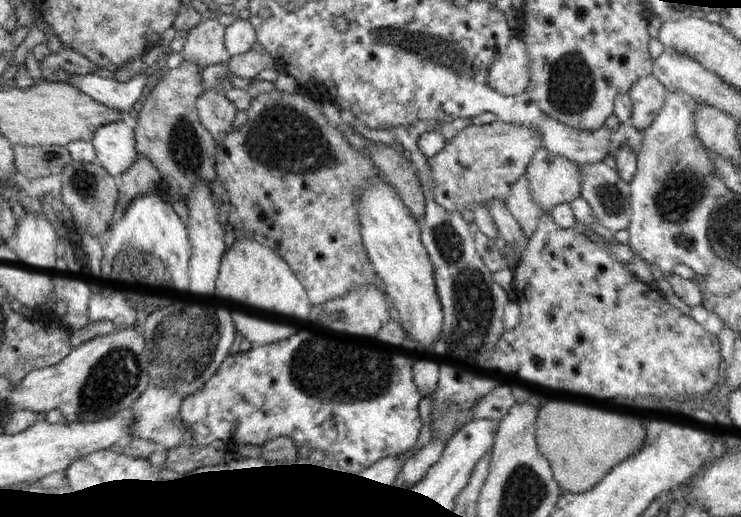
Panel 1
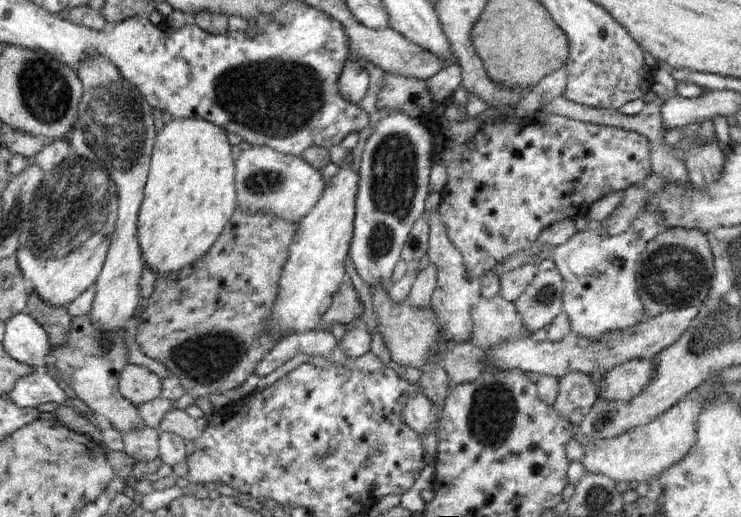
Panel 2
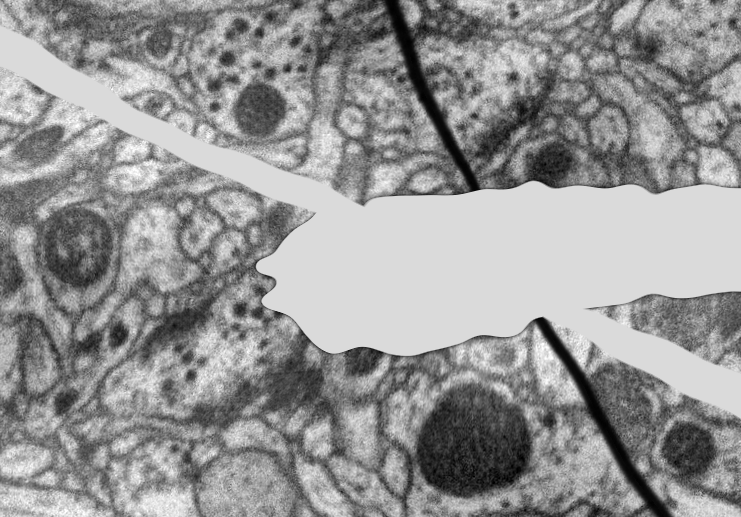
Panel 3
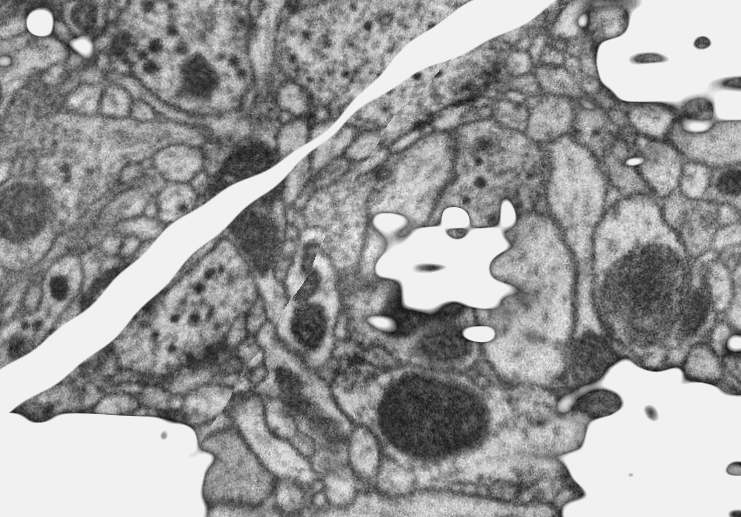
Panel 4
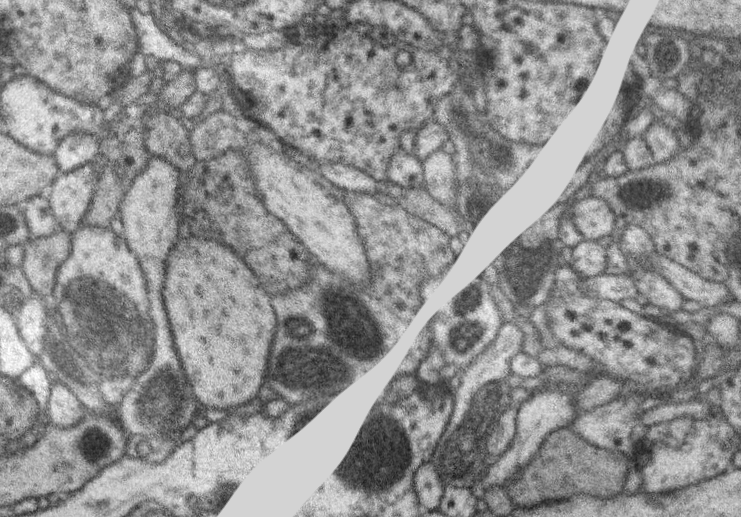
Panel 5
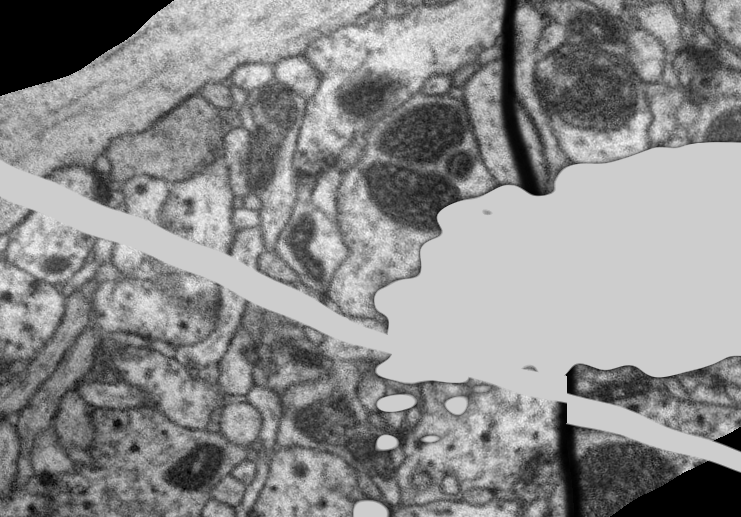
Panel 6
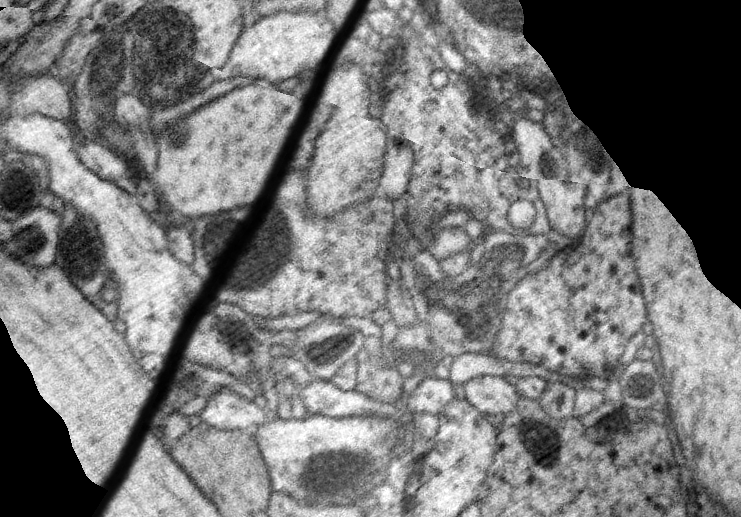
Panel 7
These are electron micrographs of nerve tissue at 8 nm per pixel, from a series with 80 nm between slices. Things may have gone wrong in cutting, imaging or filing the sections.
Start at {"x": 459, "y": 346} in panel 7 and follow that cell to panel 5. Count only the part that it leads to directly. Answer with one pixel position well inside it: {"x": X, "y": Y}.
{"x": 483, "y": 157}

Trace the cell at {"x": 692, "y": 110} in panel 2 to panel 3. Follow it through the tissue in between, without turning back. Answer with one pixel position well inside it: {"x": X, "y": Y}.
{"x": 16, "y": 462}

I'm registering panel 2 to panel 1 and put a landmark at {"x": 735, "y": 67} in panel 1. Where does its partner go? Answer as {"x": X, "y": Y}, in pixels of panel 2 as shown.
{"x": 660, "y": 435}

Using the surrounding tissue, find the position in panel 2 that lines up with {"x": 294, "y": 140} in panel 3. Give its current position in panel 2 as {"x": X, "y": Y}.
{"x": 460, "y": 382}

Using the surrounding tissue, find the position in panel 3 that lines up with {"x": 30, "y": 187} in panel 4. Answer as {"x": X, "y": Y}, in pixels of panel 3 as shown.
{"x": 89, "y": 218}

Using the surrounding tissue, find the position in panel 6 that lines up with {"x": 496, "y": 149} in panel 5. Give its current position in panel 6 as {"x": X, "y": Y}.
{"x": 325, "y": 432}

